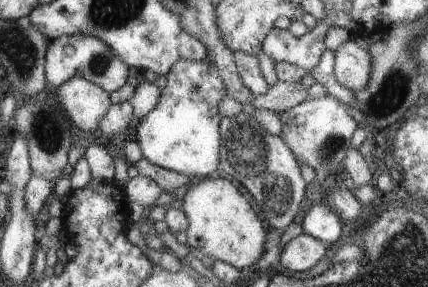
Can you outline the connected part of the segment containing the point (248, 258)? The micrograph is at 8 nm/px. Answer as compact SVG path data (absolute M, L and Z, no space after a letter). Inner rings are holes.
M199 178L188 188L182 201L181 210L188 219L187 244L205 261L220 260L242 270L262 257L269 230L267 223L256 215L235 183L225 178Z

